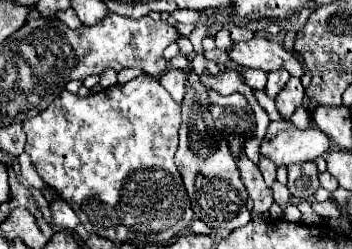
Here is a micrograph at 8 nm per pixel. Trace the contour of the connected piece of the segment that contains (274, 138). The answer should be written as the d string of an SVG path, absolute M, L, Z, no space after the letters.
M315 100L310 101L311 124L307 130L295 128L293 122L289 120L271 122L261 142L261 156L267 156L275 164L283 164L283 166L289 166L293 162L315 160L317 156L323 156L329 150L331 140L313 122L313 109L317 105Z

